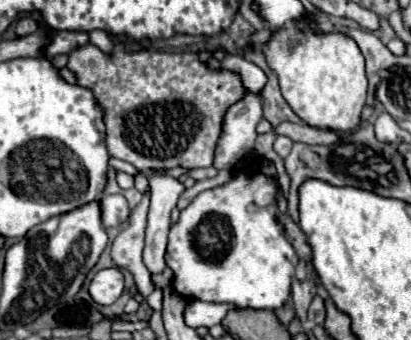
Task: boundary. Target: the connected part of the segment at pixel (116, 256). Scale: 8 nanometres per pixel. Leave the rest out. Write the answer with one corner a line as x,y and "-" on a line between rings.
151,193
143,194
143,200
131,210
127,218
127,226
121,230
121,234
113,240
111,246
111,260
113,266
131,272
138,292
145,298
153,292
151,274
145,268
141,260
143,244
145,244
145,226
147,226
147,210
149,210

